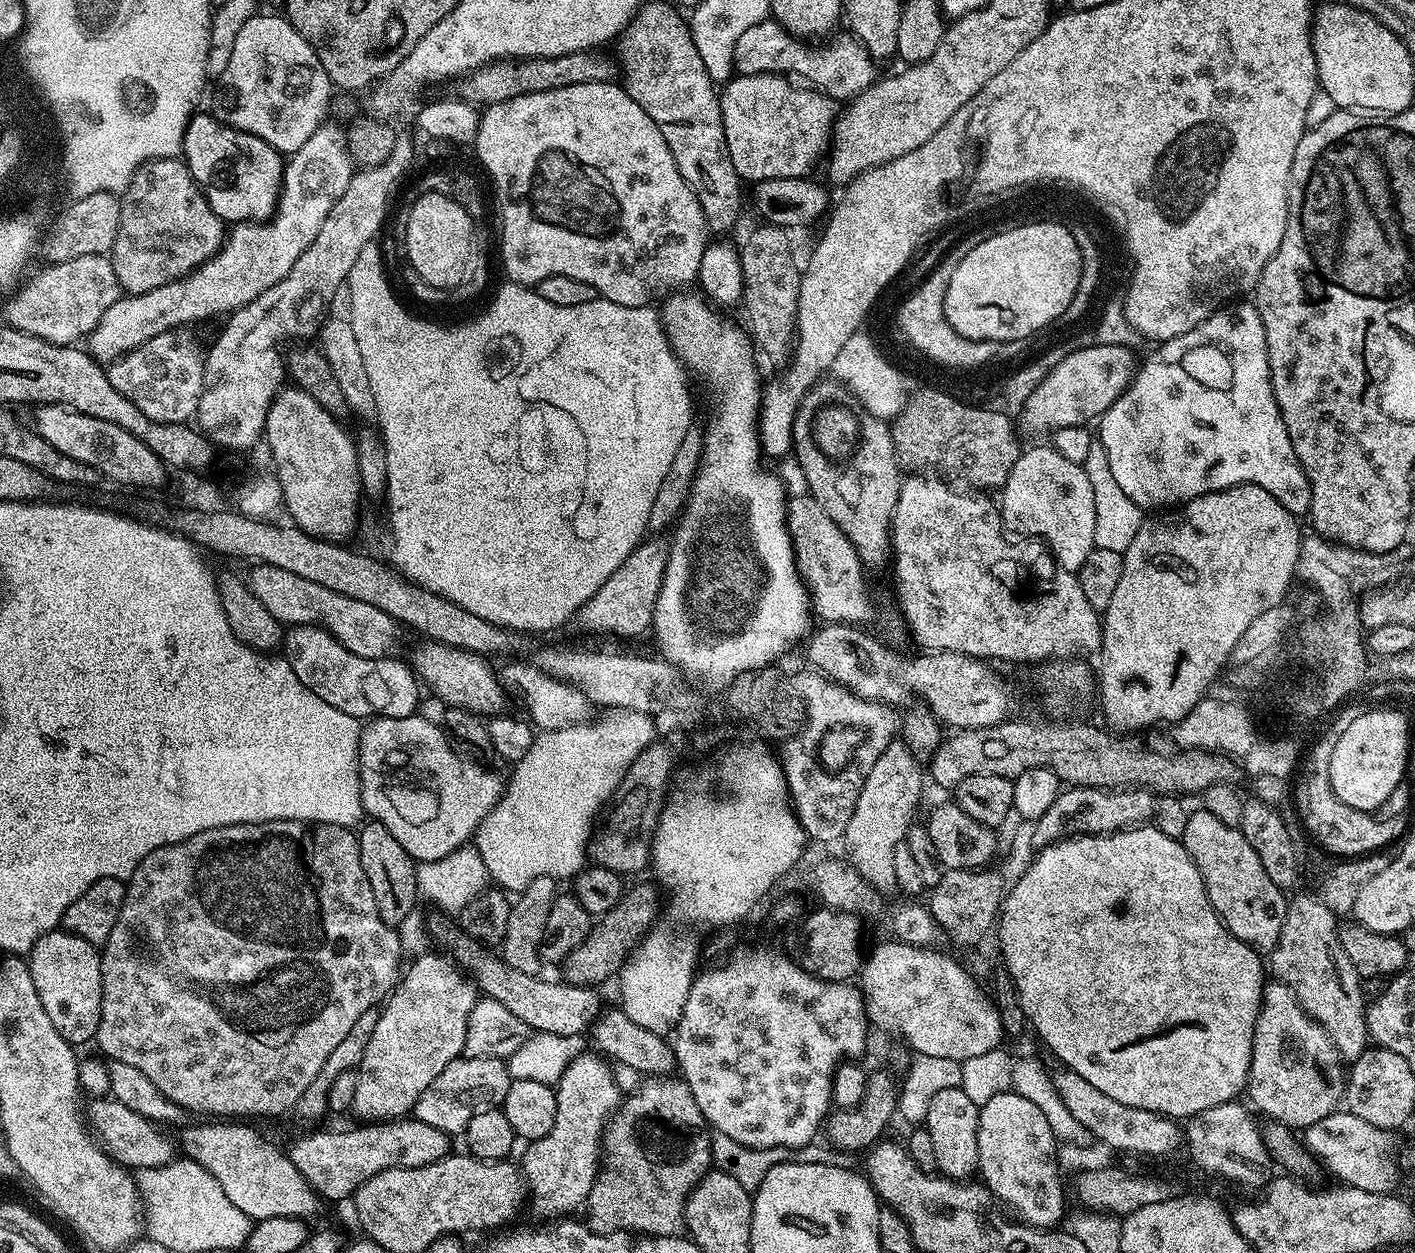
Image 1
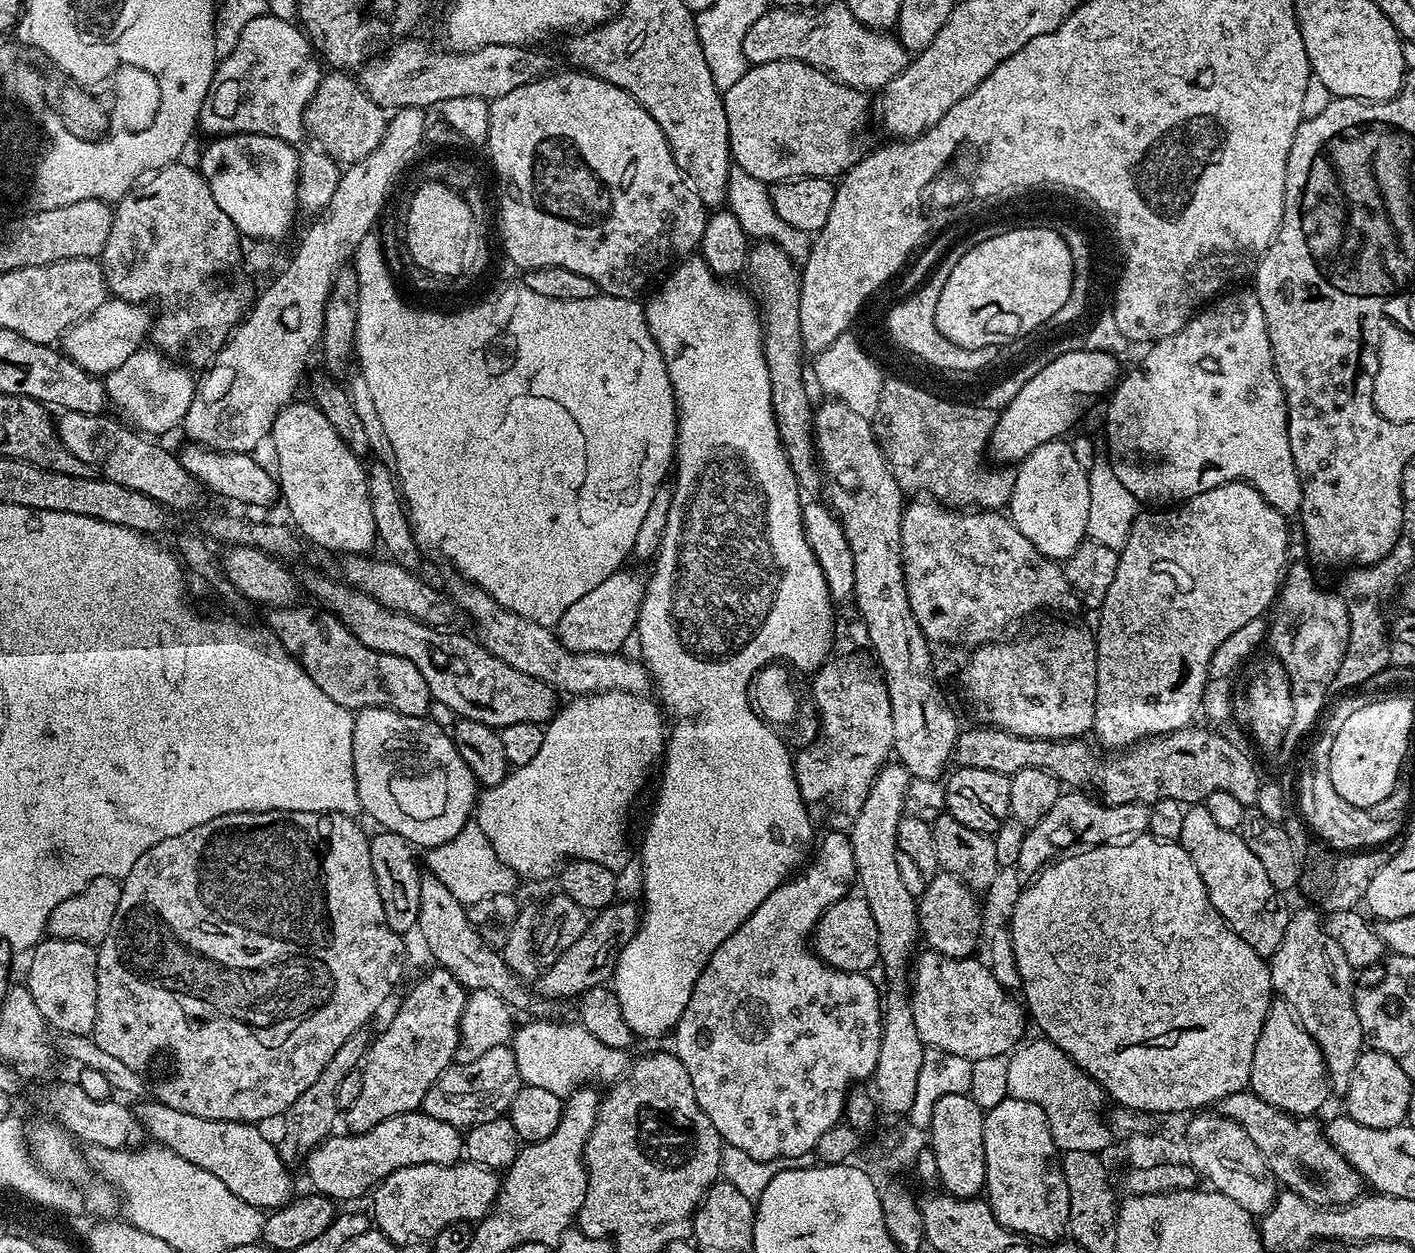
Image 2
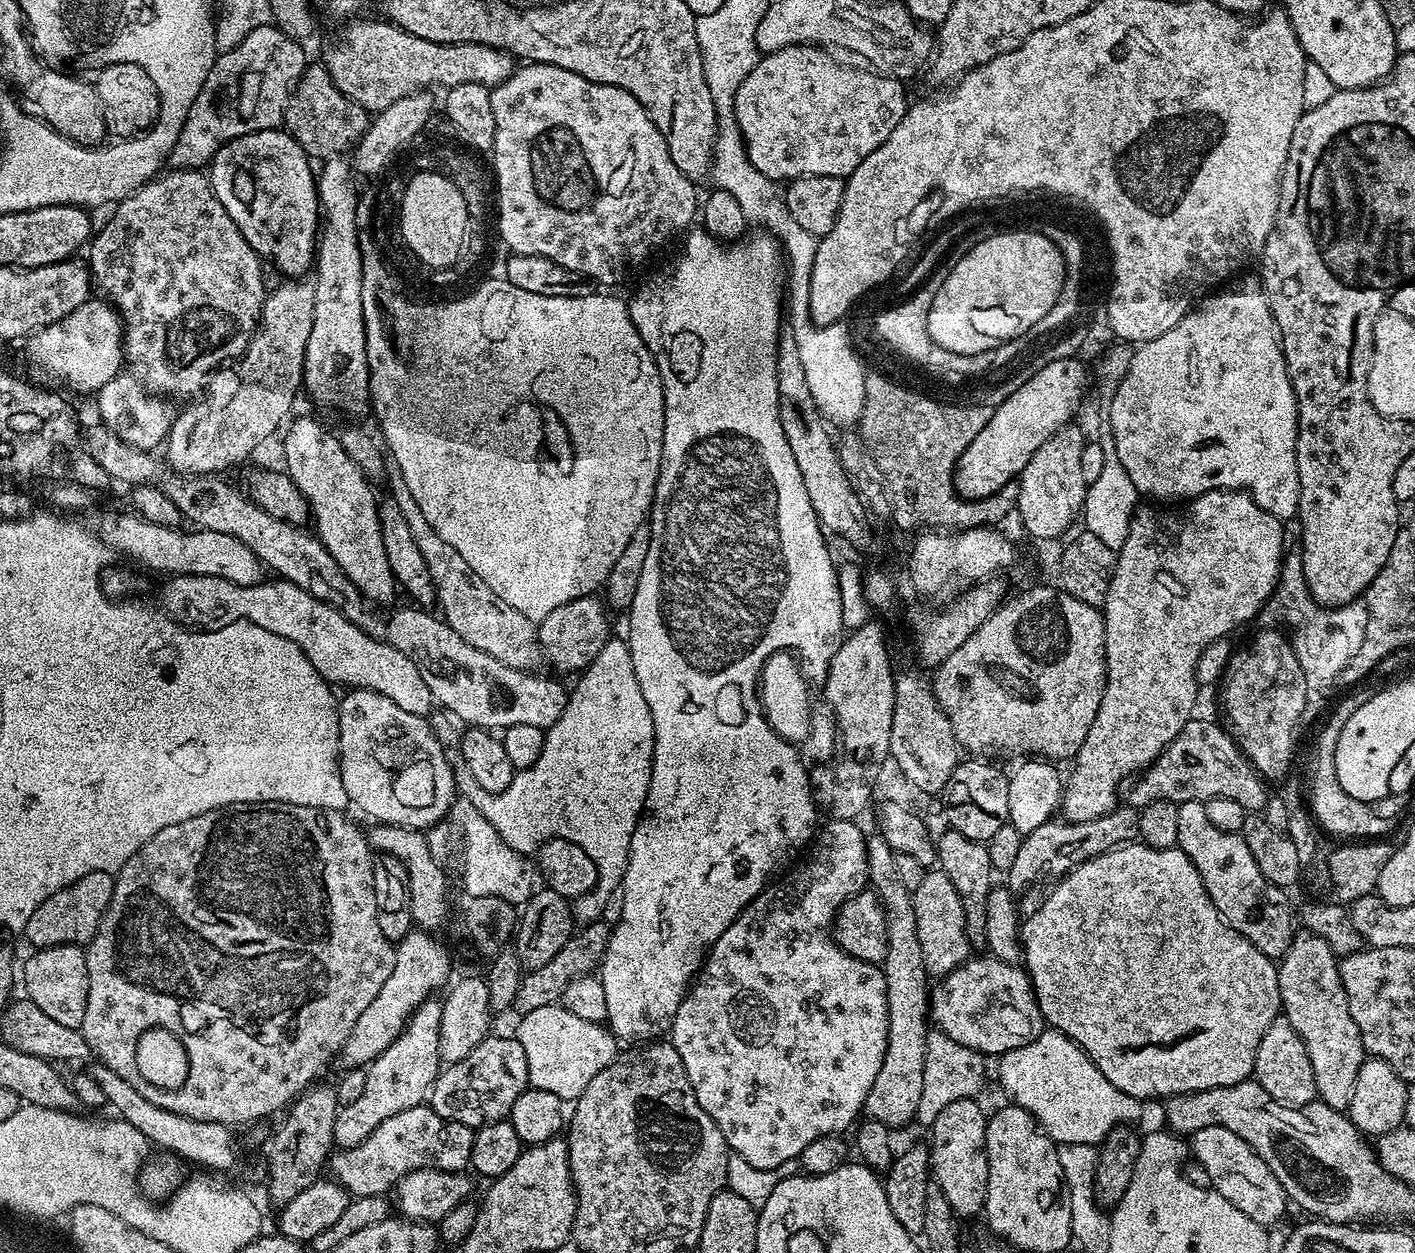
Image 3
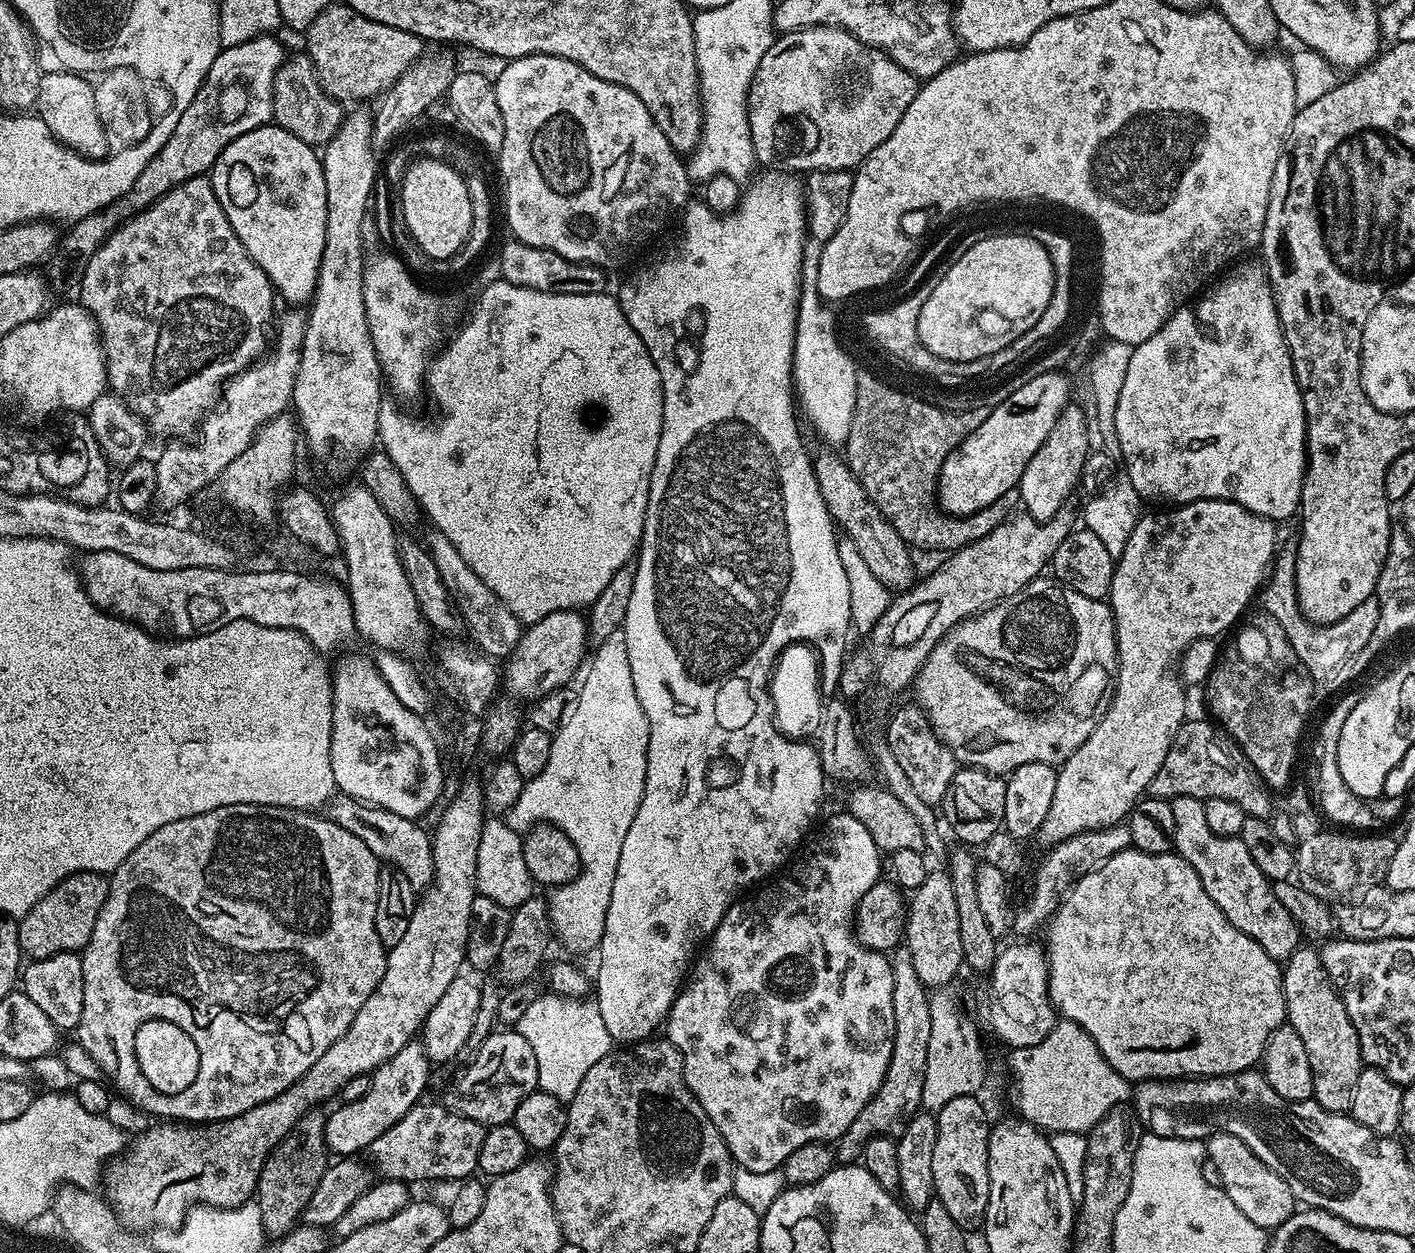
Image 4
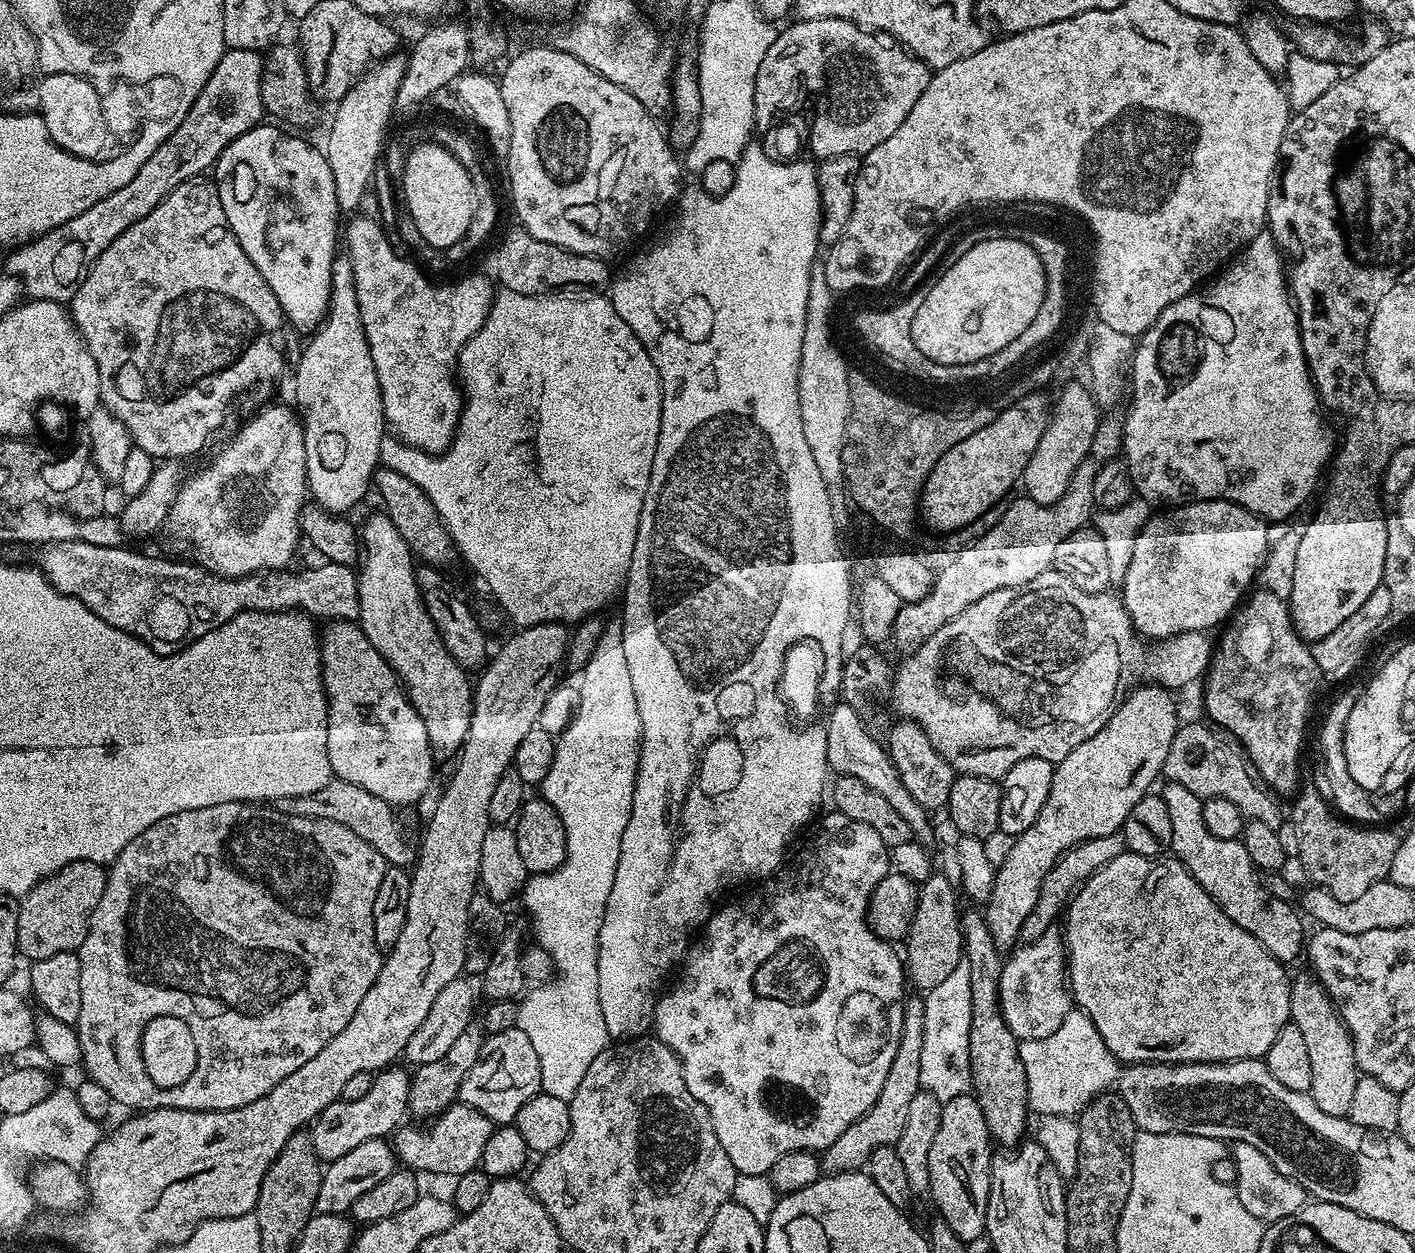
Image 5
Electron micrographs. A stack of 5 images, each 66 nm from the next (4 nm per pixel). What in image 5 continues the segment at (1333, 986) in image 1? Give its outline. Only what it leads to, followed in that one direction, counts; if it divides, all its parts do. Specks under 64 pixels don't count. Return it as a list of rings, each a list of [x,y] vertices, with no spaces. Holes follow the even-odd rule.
[[[1311,974],[1295,977],[1290,990],[1290,1020],[1302,1030],[1306,1038],[1306,1050],[1310,1050],[1310,1074],[1312,1075],[1311,1098],[1322,1110],[1331,1116],[1347,1117],[1354,1099],[1354,1086],[1358,1079],[1358,1069],[1354,1058],[1352,1035],[1335,1004],[1328,996],[1319,980]]]

